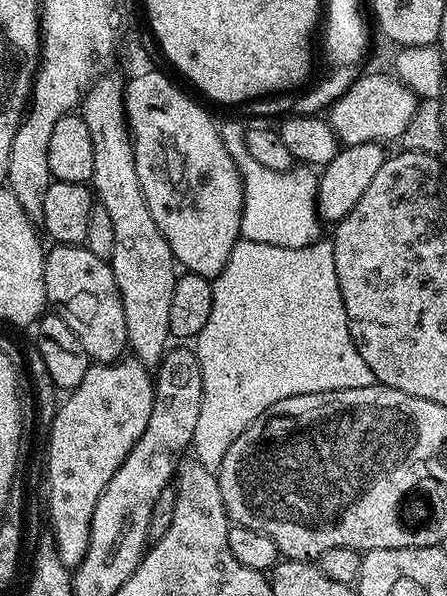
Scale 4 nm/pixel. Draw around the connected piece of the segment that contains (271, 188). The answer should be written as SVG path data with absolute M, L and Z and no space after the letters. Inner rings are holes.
M236 122L220 126L220 135L238 168L240 183L244 186L241 239L254 238L258 244L274 244L278 248L306 248L321 241L322 223L320 215L316 213L317 175L308 168L262 168L262 164L258 164L258 160L248 154L244 143L245 133L245 127L240 127Z

